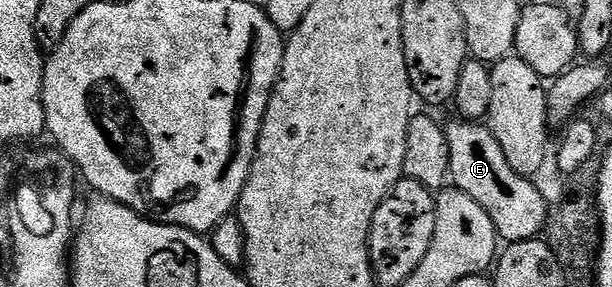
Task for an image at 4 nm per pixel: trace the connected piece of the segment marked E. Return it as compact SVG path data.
M456 119L456 124L446 125L449 142L449 180L454 187L461 189L489 218L493 218L495 234L500 241L516 244L522 240L534 240L544 231L548 223L549 207L547 200L539 193L534 179L519 176L505 158L505 150L493 138L486 123Z

